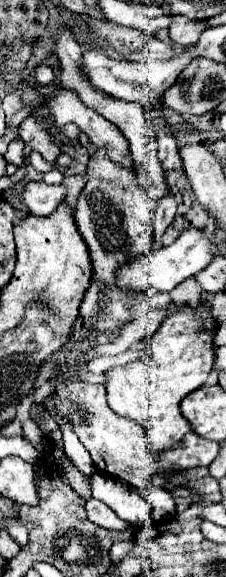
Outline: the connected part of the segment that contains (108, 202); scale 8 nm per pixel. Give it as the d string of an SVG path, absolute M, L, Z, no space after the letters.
M99 147L89 159L89 181L79 195L75 207L75 221L93 259L93 283L81 303L81 319L89 331L111 331L121 327L147 311L143 293L121 291L115 285L115 269L133 257L151 251L153 241L153 215L155 201L143 191L137 179L135 165L123 167L109 159L109 151Z

